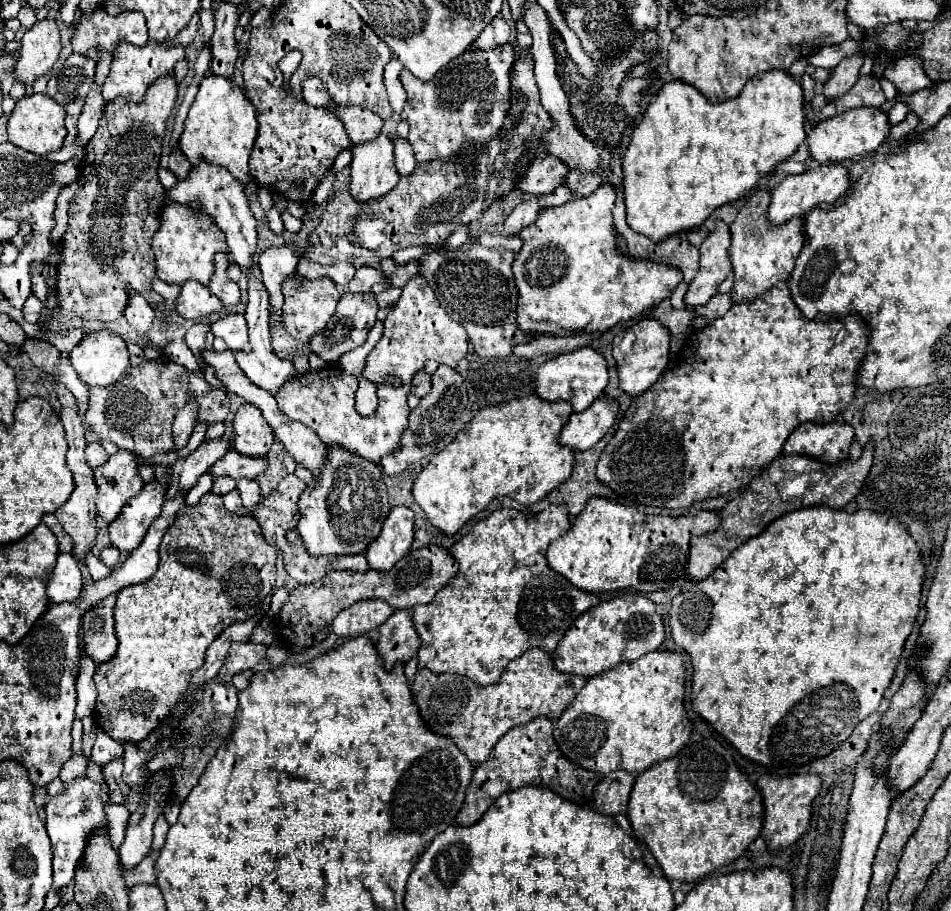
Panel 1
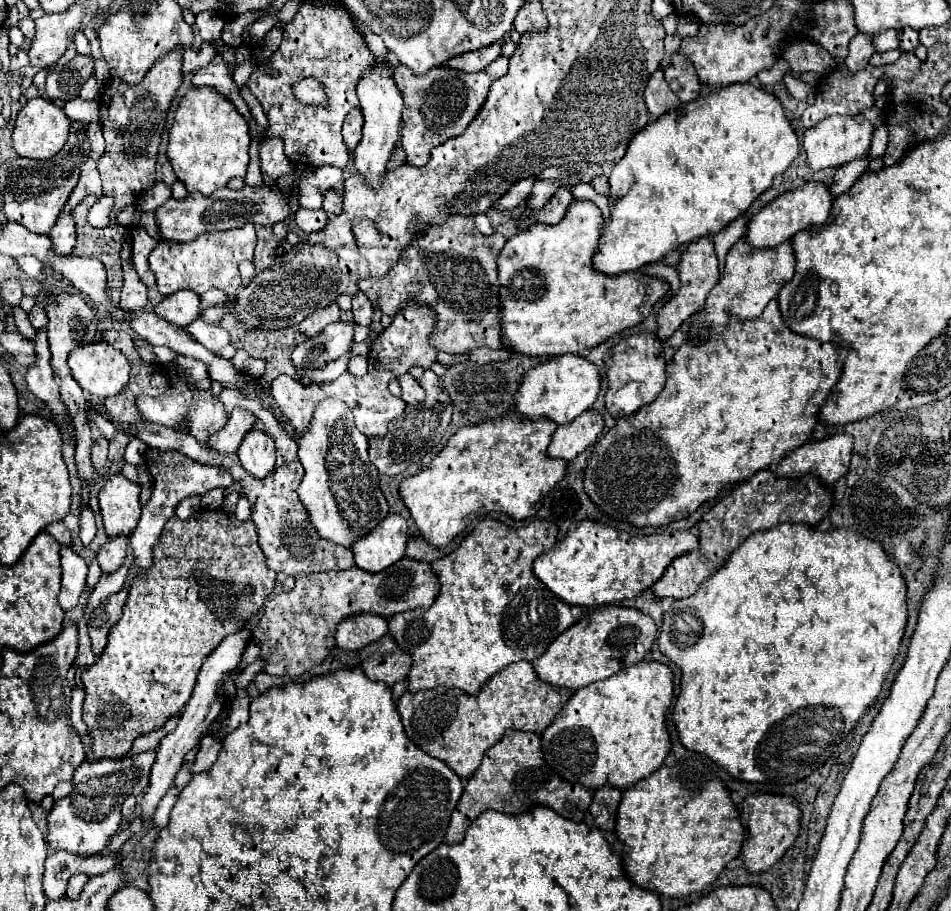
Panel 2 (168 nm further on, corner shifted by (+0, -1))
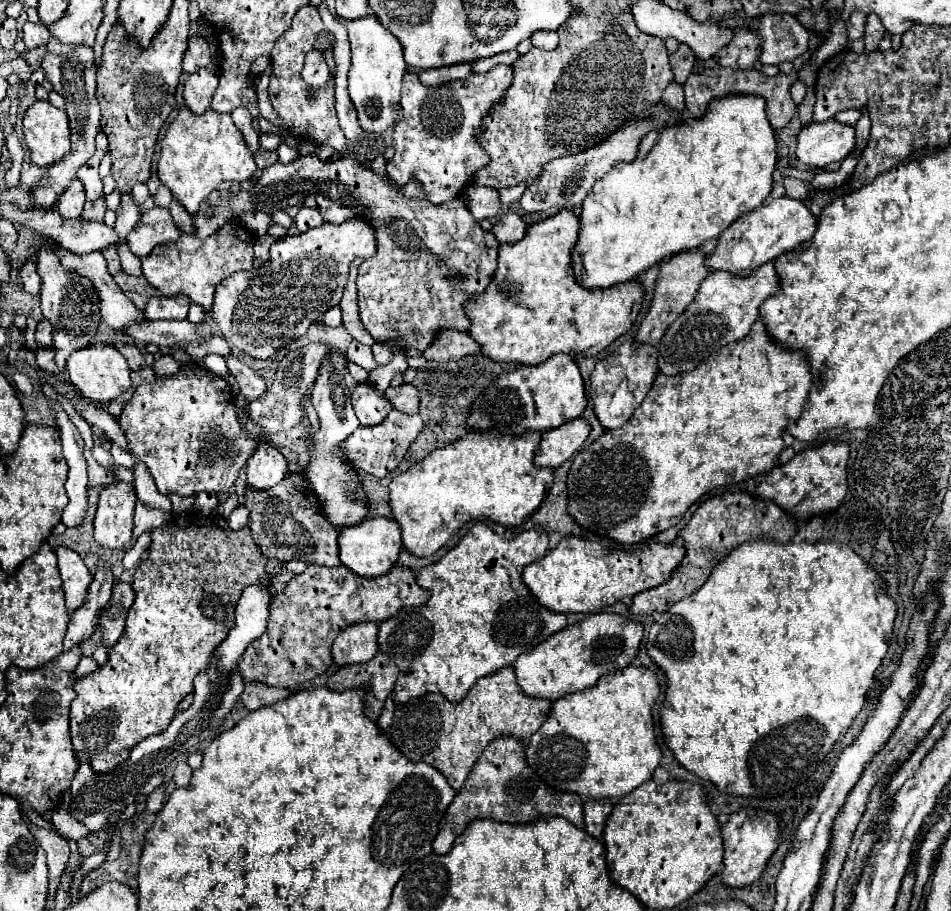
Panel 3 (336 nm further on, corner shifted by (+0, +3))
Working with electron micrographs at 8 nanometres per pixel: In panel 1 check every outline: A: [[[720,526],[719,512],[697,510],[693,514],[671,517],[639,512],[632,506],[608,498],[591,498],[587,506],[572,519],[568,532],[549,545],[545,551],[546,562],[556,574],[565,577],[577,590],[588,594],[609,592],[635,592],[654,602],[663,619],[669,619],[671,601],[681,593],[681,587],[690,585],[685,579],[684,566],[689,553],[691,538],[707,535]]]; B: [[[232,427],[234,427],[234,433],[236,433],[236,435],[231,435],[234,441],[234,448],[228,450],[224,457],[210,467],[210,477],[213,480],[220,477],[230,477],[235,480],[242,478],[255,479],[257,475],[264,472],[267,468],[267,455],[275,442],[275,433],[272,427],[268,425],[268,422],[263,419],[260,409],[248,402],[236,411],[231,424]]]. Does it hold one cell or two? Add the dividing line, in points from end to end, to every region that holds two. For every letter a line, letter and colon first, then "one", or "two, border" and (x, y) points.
A: one
B: two, border (232, 449), (249, 457), (266, 458)

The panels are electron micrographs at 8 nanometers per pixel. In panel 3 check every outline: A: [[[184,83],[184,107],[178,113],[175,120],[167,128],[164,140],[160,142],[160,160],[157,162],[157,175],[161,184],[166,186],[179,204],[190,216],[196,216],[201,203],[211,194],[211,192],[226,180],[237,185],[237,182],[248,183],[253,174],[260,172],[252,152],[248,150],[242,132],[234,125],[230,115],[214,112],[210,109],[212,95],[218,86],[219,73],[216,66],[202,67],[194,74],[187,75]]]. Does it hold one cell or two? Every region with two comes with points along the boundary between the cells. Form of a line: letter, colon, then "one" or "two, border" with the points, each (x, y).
A: two, border (184, 107), (194, 114), (200, 114), (209, 109)

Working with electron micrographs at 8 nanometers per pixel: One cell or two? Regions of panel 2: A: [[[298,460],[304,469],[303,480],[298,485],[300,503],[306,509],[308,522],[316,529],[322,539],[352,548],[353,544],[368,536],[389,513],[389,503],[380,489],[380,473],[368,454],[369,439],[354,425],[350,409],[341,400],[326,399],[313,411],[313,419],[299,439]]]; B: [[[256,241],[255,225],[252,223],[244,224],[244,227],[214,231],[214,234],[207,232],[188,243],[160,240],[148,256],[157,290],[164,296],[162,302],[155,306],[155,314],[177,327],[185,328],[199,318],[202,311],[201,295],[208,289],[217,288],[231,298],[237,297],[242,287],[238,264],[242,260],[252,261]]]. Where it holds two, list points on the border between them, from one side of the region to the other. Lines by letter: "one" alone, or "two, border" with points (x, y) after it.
A: one
B: two, border (200, 295), (193, 290), (185, 288), (174, 291), (164, 297)

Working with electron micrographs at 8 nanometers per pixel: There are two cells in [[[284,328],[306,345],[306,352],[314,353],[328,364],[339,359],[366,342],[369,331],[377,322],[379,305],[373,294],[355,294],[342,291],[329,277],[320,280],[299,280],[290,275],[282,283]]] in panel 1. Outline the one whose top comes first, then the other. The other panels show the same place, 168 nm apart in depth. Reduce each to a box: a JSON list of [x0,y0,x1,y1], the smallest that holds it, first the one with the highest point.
[[282,275,342,345],[306,292,379,364]]

